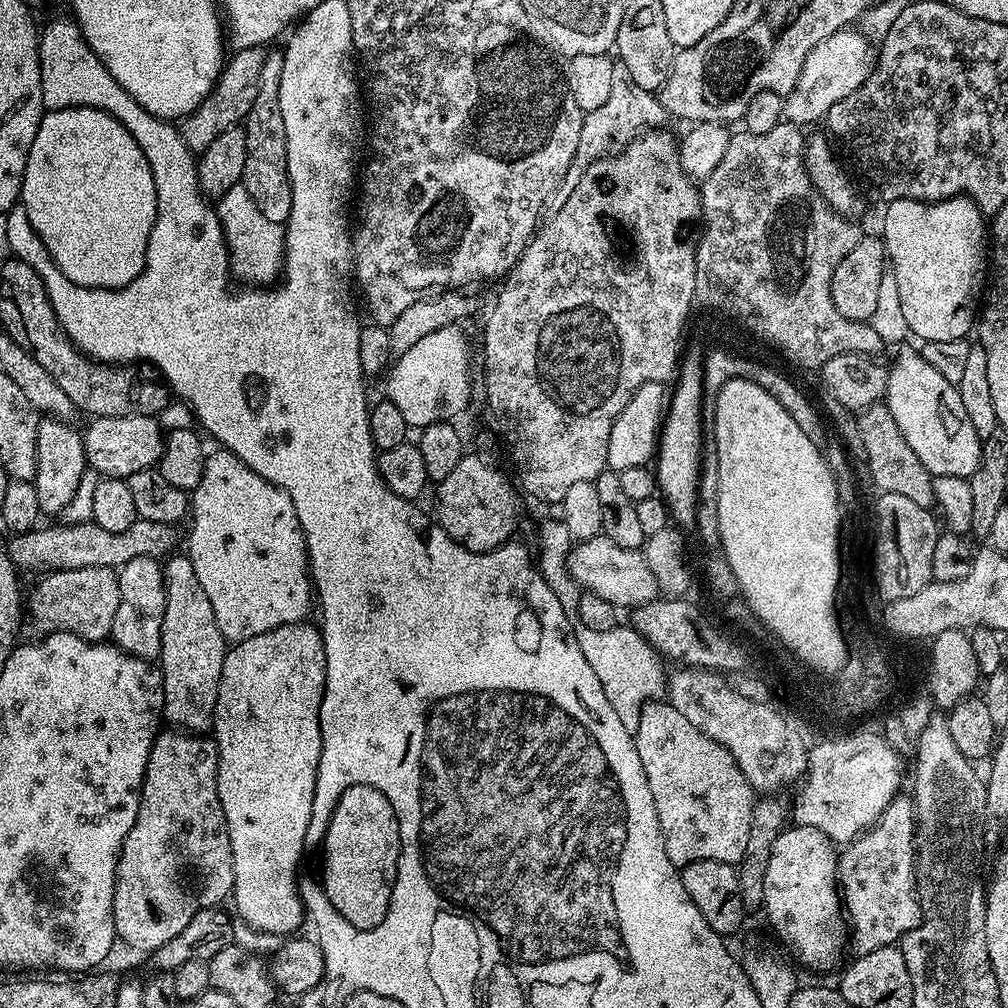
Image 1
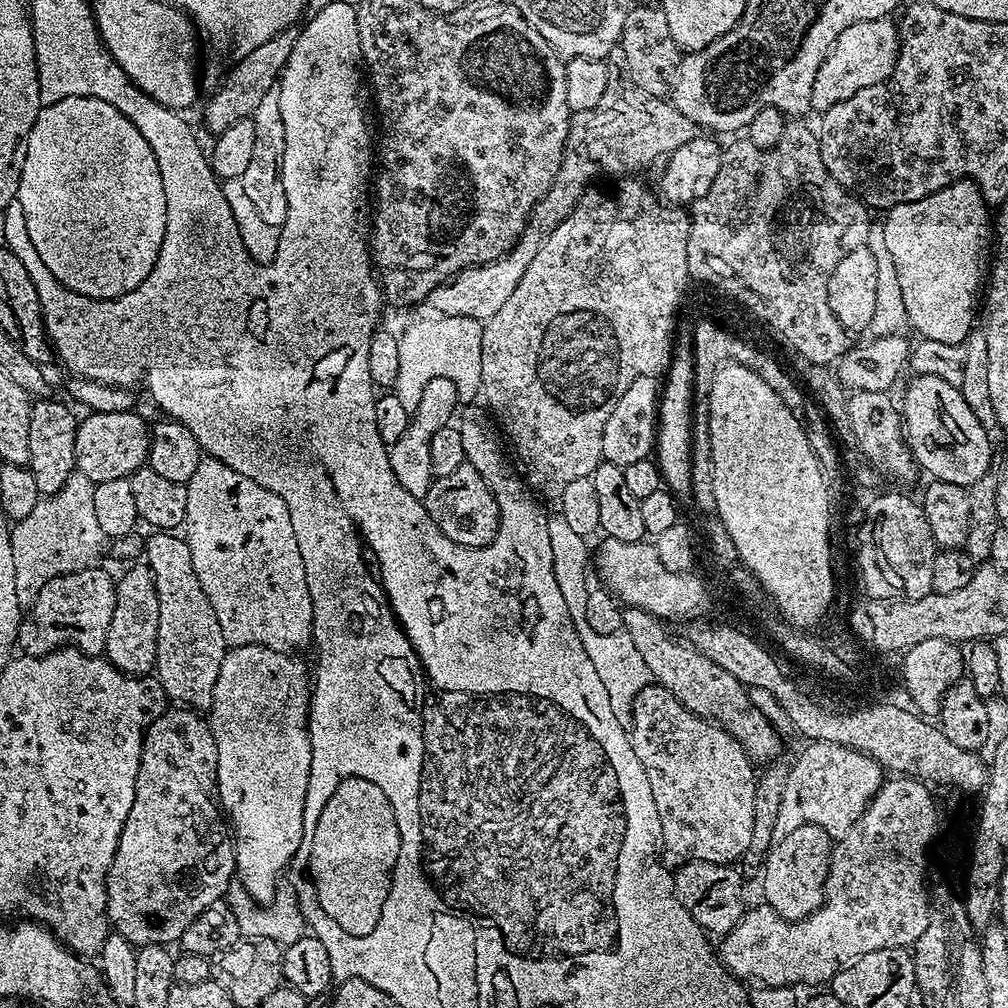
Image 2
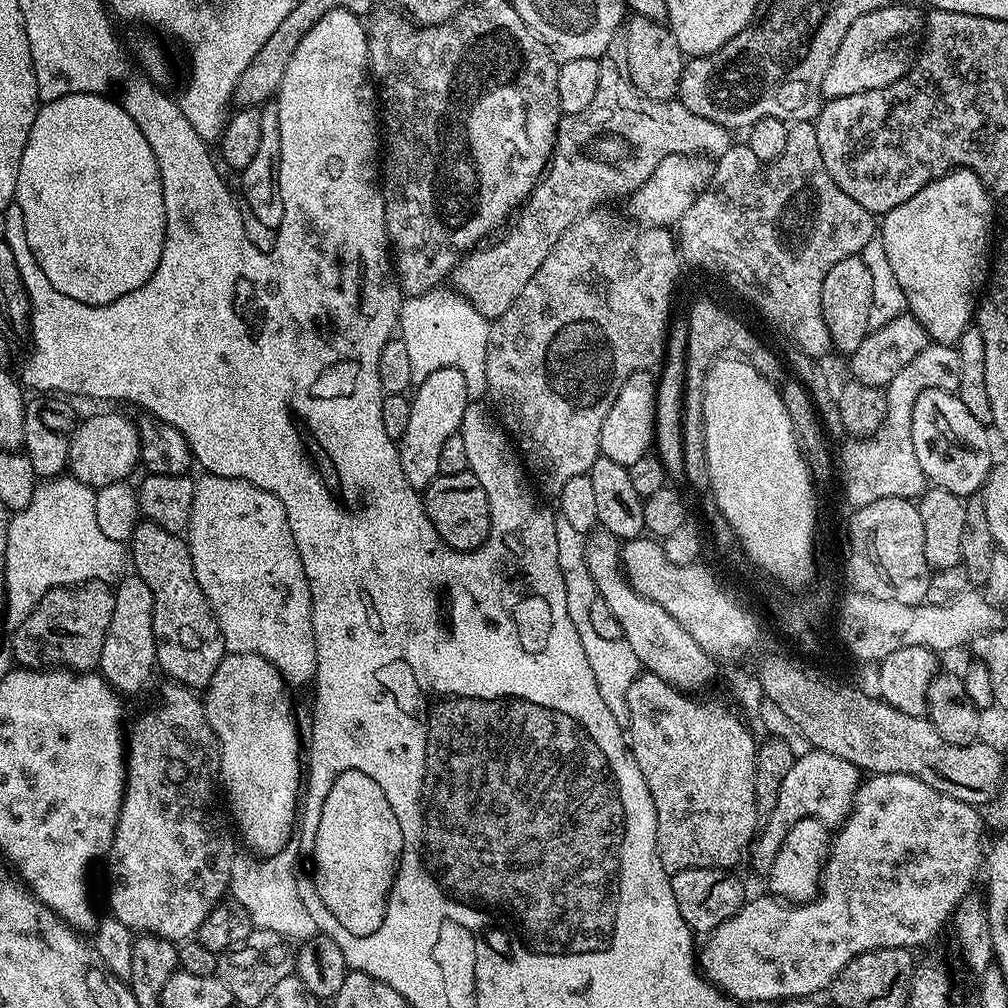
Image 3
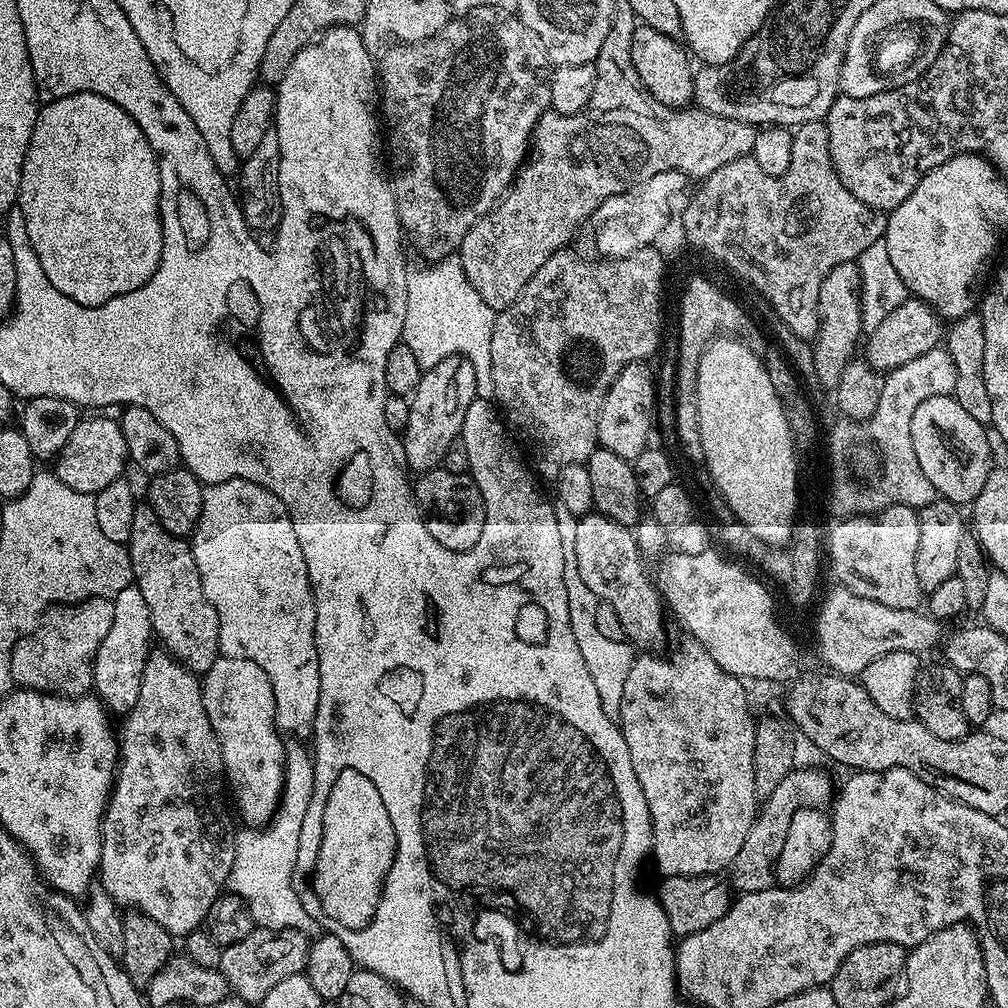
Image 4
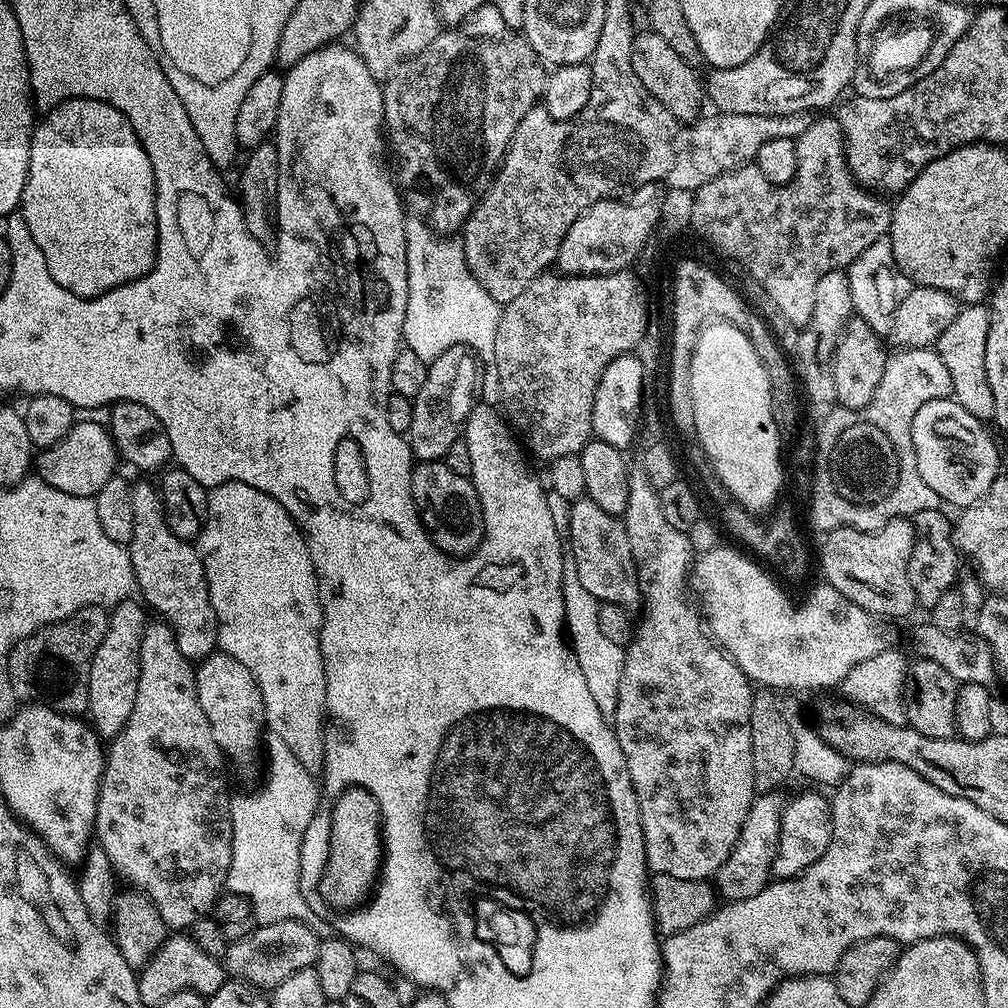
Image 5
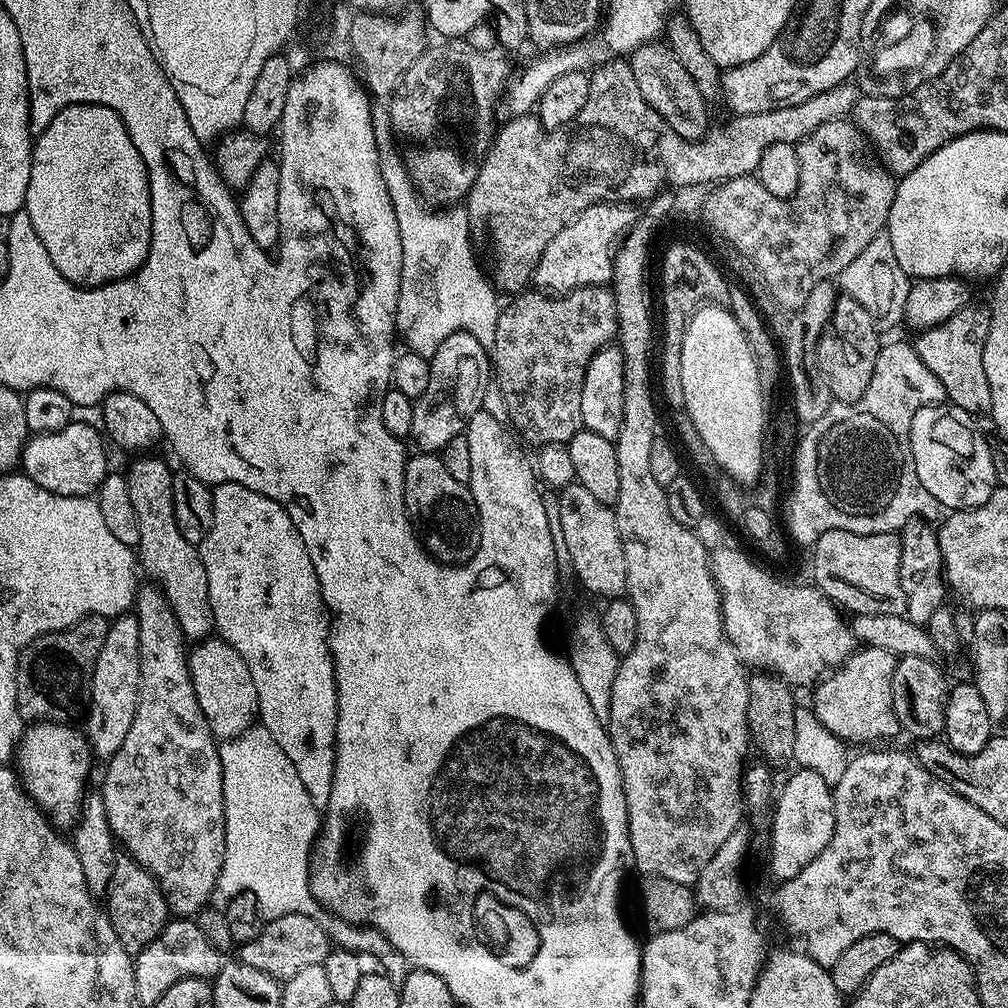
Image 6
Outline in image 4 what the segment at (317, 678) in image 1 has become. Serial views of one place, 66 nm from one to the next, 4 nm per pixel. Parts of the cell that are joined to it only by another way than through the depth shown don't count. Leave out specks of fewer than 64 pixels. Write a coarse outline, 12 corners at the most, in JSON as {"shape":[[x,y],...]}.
{"shape":[[221,654],[206,718],[245,825],[276,815],[285,741],[266,670]]}

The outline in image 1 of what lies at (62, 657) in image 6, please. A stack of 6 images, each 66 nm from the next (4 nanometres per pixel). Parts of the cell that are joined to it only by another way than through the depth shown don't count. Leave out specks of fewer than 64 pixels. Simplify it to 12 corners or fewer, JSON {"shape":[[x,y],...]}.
{"shape":[[61,568],[26,596],[39,638],[111,637],[118,572]]}

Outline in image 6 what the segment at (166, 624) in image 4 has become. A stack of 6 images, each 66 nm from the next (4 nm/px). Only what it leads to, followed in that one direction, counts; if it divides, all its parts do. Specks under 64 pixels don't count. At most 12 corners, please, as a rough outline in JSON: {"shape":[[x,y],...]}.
{"shape":[[140,454],[126,469],[138,564],[185,641],[213,635],[197,545],[174,522],[173,469]]}

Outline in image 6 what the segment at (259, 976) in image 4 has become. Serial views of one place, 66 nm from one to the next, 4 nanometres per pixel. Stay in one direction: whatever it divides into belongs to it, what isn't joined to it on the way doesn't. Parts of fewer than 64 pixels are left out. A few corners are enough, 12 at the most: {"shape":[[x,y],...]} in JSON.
{"shape":[[302,914],[269,920],[239,963],[278,981],[323,964],[326,930]]}

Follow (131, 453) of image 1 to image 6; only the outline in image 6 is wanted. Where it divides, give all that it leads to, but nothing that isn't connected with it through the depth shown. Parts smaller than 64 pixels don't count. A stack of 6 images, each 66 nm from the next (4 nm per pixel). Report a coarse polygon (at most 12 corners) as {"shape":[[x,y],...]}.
{"shape":[[69,422],[29,435],[19,467],[42,490],[92,496],[105,437]]}

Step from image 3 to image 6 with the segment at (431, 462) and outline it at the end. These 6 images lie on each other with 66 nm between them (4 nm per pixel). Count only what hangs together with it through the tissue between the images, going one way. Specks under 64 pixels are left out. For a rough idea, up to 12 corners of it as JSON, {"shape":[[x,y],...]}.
{"shape":[[455,332],[430,357],[411,439],[436,454],[484,406],[489,349]]}

